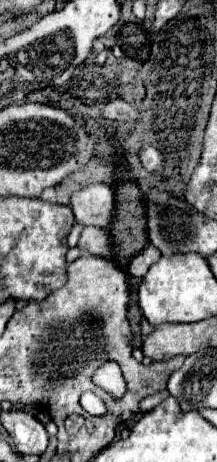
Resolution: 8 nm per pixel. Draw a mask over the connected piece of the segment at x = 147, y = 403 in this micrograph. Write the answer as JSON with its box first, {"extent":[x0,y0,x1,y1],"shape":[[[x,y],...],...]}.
{"extent":[142,390,168,412],"shape":[[[164,390],[164,392],[158,392],[158,394],[154,394],[154,396],[148,396],[148,398],[144,398],[142,400],[142,410],[144,412],[148,412],[148,410],[152,410],[152,408],[156,408],[162,400],[166,400],[168,398],[168,392]]]}

